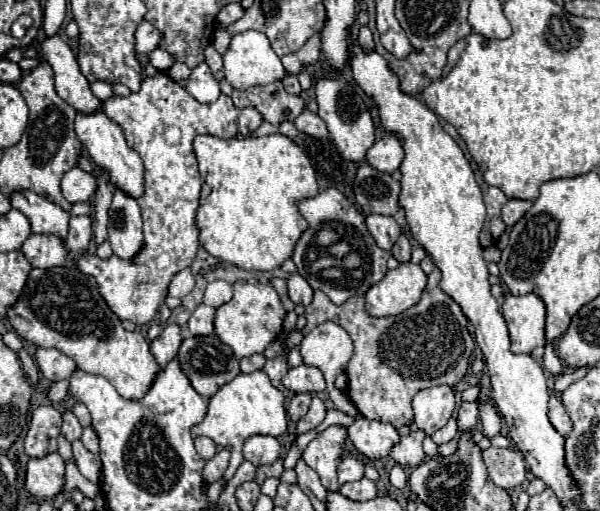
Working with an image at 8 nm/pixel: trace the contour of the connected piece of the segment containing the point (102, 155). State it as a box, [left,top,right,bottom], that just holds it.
[75,109,143,197]

